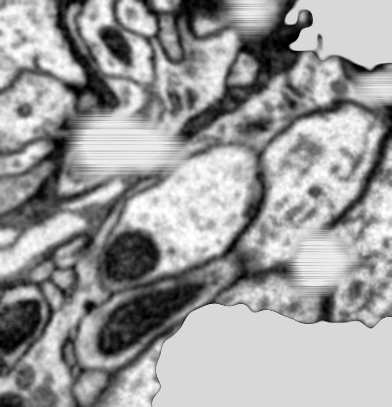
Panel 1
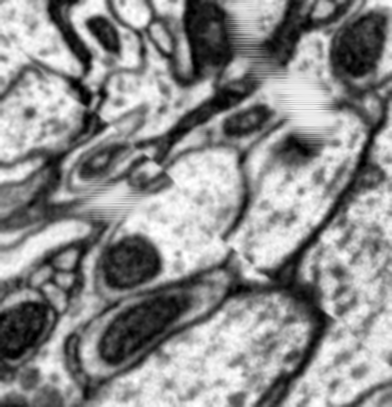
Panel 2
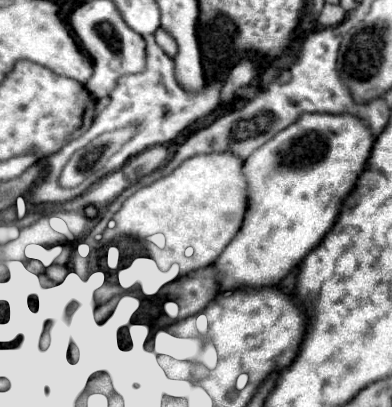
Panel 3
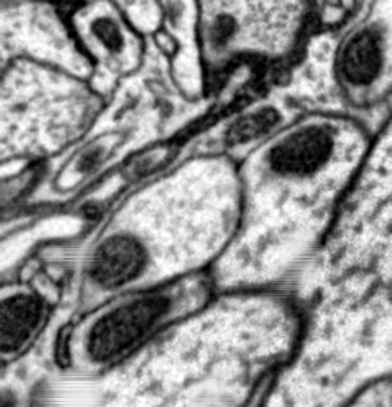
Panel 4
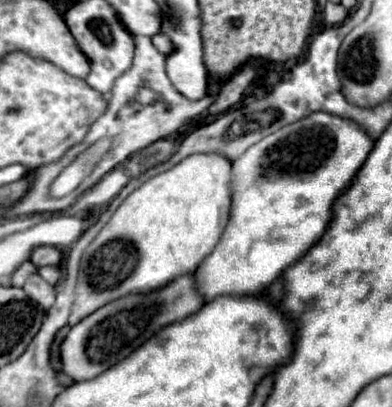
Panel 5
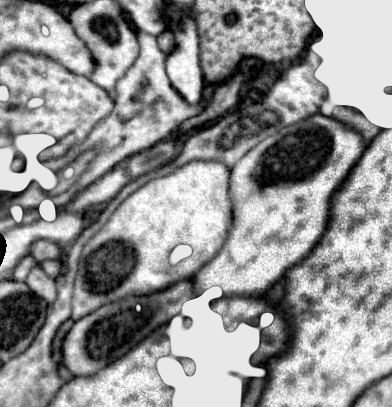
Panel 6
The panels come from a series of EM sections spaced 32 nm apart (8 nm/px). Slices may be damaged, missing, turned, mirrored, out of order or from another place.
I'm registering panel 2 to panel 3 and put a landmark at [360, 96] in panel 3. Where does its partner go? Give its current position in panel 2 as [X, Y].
[354, 91]

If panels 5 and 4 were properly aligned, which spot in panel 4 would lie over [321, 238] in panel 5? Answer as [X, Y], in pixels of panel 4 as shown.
[324, 237]

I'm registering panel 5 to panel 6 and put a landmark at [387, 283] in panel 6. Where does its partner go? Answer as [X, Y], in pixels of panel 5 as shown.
[386, 284]

